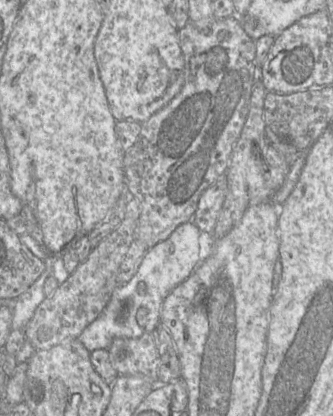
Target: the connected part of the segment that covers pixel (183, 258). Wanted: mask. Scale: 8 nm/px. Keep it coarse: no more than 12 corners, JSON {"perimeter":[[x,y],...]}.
{"perimeter":[[178,226],[147,251],[78,337],[88,351],[139,338],[200,264],[200,230]]}

